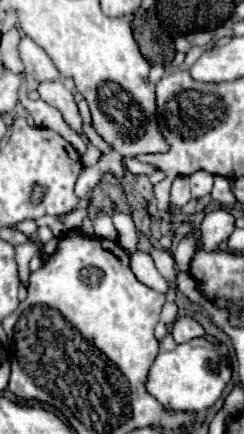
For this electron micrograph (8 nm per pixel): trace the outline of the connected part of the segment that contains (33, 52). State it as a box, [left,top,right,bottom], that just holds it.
[17,36,61,82]

